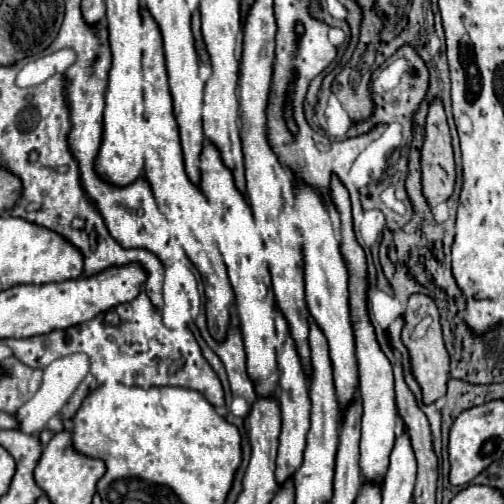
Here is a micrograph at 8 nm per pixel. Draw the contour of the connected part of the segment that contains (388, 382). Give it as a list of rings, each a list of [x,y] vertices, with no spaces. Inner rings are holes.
[[[338,176],[330,178],[328,186],[332,204],[340,216],[340,254],[348,268],[348,294],[350,294],[350,320],[352,320],[352,332],[354,332],[354,346],[356,346],[356,366],[358,366],[358,388],[362,394],[362,440],[360,440],[360,468],[366,480],[382,484],[386,468],[388,468],[388,456],[394,446],[396,438],[396,404],[394,404],[394,378],[392,378],[392,366],[386,358],[386,354],[380,350],[380,344],[374,334],[374,326],[368,316],[368,292],[370,292],[370,278],[366,268],[366,254],[362,246],[356,242],[354,230],[352,230],[352,206],[350,206],[350,194],[344,188],[344,184],[338,180]]]

